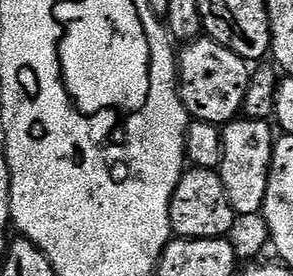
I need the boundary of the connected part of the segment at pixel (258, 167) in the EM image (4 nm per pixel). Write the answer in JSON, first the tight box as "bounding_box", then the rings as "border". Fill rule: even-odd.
{"bounding_box":[218,116,276,215],"border":[[[240,116],[234,122],[222,127],[223,159],[218,172],[225,184],[225,192],[229,196],[229,204],[236,215],[258,214],[265,204],[265,196],[269,188],[269,172],[273,160],[276,131],[271,131],[270,121],[262,122],[246,116]]]}

